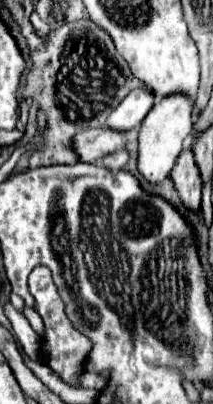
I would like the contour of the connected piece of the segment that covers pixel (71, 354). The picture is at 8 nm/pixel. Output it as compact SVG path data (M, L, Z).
M40 265L30 273L28 279L28 287L30 293L34 297L34 309L36 313L42 317L44 321L44 339L42 339L42 363L48 365L54 373L60 375L60 379L72 387L80 387L80 375L84 373L84 363L92 351L92 341L78 331L72 321L68 319L66 311L64 311L64 301L58 295L56 283L52 281L52 273L48 267Z

